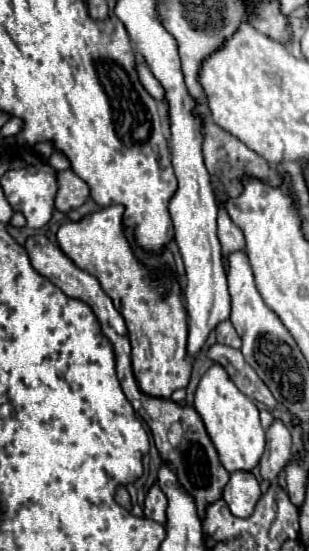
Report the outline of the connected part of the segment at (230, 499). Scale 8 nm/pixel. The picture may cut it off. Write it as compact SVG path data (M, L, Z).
M231 474L223 490L223 500L237 518L249 518L261 498L261 488L253 474Z

